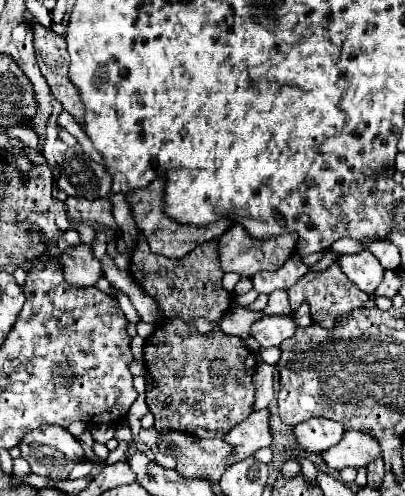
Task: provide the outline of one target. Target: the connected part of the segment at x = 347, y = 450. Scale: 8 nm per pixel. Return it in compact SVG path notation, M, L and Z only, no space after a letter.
M349 429L345 431L343 439L323 451L323 459L329 467L333 469L345 469L345 467L363 467L363 465L369 465L371 461L379 459L383 453L381 453L381 445L379 441L369 435L369 433L363 433L363 431L355 431L355 429Z

